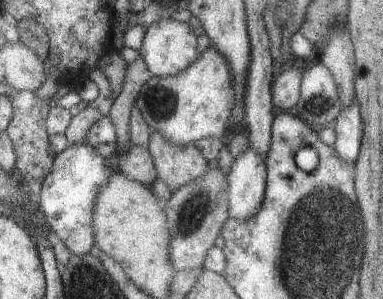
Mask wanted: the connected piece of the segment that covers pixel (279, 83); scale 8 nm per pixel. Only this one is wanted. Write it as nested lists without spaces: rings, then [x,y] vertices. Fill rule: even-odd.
[[[302,61],[276,77],[271,88],[271,103],[275,112],[293,111],[301,97],[301,80],[308,69]]]

